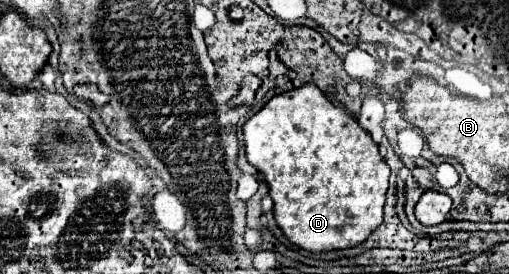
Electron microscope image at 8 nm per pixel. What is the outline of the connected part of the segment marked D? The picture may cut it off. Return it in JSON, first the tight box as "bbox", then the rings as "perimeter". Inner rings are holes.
{"bbox":[242,83,390,253],"perimeter":[[[314,83],[272,97],[242,125],[242,131],[246,157],[266,177],[274,201],[274,219],[290,243],[314,253],[356,247],[382,223],[390,167],[358,121],[346,109],[334,107]]]}

